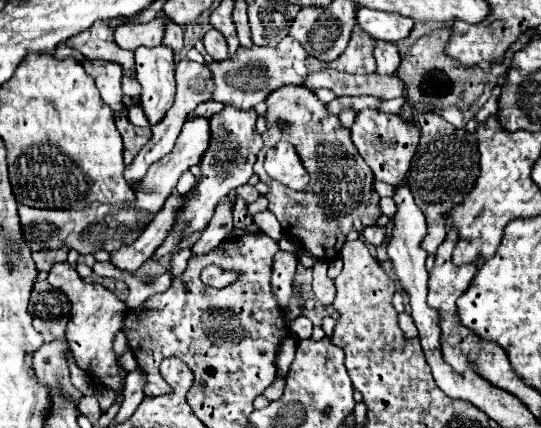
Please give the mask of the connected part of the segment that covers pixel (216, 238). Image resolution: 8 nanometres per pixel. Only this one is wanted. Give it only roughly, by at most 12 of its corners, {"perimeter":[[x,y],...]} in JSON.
{"perimeter":[[218,203],[212,221],[192,247],[194,255],[216,249],[232,231],[232,203]]}

